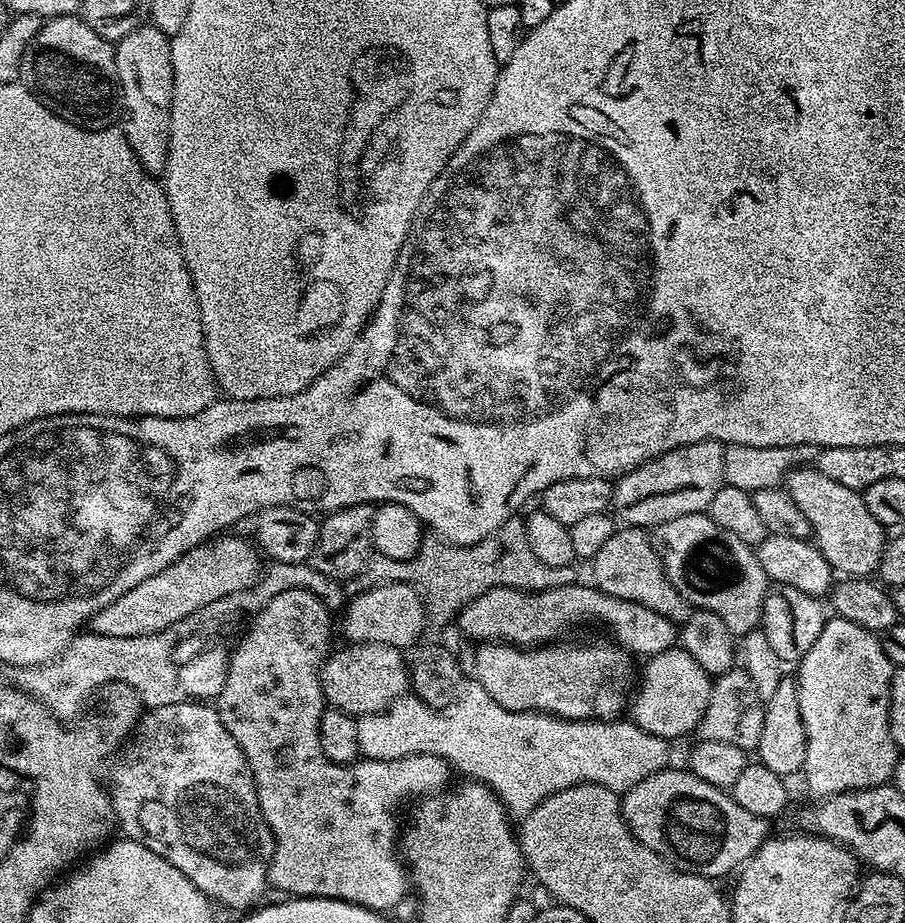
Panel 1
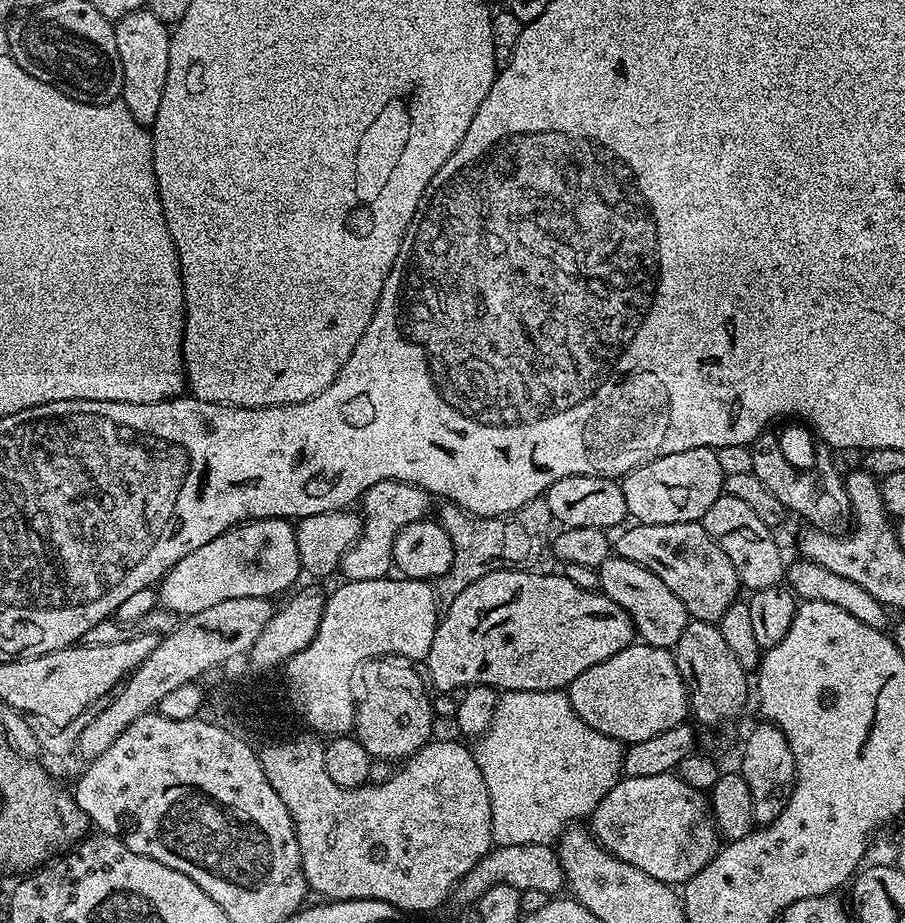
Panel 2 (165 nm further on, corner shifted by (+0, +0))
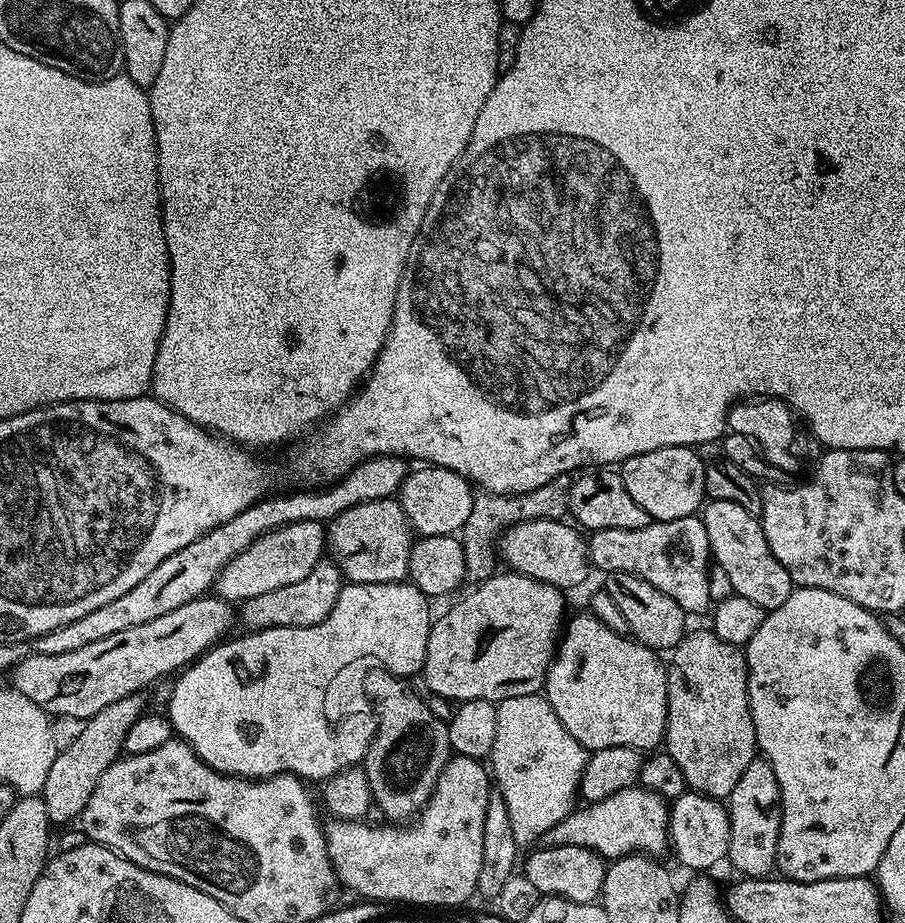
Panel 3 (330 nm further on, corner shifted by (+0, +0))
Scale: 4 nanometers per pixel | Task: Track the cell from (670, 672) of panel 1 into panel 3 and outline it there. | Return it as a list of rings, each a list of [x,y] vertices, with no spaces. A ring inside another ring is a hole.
[[[594,615],[570,620],[568,629],[566,624],[559,637],[558,651],[552,657],[542,689],[554,714],[558,714],[558,722],[592,752],[610,746],[659,749],[668,717],[665,661],[635,638],[614,634]]]

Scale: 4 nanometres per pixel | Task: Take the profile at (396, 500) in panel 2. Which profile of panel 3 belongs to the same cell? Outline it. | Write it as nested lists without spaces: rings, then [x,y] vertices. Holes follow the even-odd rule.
[[[420,466],[409,471],[402,482],[398,499],[408,524],[417,537],[450,536],[459,533],[470,518],[474,499],[473,485],[462,474],[435,466]]]

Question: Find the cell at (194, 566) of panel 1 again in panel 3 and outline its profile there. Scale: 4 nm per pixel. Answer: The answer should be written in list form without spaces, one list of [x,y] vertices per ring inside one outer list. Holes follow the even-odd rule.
[[[298,521],[286,524],[258,537],[248,549],[242,550],[216,576],[215,595],[229,602],[243,602],[258,598],[258,594],[270,594],[278,586],[290,586],[306,578],[310,570],[326,552],[326,528],[314,521]]]

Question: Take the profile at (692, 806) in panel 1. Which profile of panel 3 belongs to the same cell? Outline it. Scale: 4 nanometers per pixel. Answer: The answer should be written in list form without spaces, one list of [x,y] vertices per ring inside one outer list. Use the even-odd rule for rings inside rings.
[[[633,786],[626,790],[618,790],[614,794],[610,794],[610,798],[593,800],[580,807],[577,807],[566,818],[562,818],[562,822],[558,822],[558,826],[546,830],[546,834],[540,836],[539,843],[545,848],[553,848],[554,846],[582,846],[583,848],[594,850],[608,862],[633,854],[643,854],[653,858],[660,858],[663,857],[663,852],[667,853],[669,851],[669,805],[666,803],[664,797],[650,791],[649,788]]]

